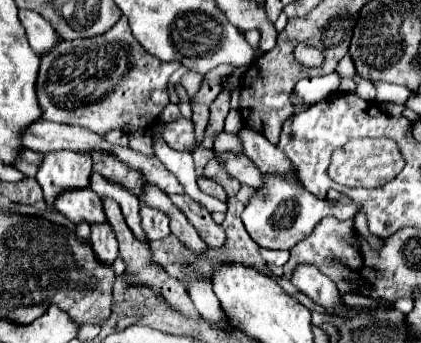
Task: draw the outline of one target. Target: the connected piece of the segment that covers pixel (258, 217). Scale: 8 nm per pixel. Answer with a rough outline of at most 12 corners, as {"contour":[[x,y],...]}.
{"contour":[[263,173],[241,213],[259,247],[293,249],[325,217],[355,205],[315,197]]}

